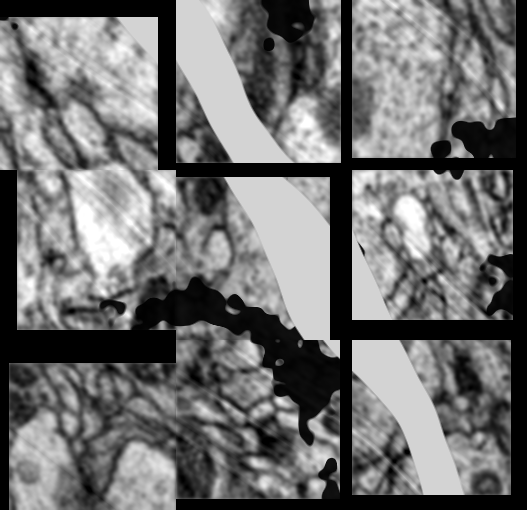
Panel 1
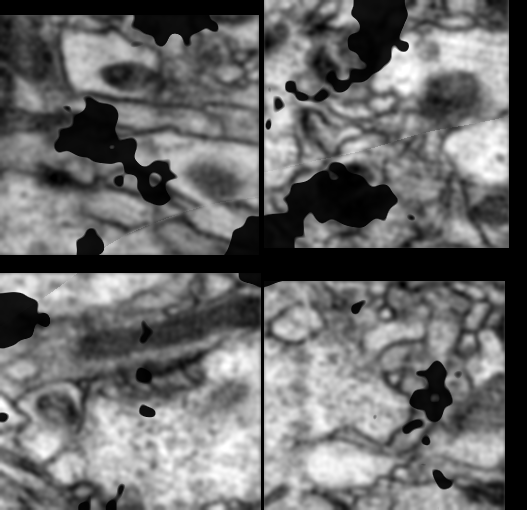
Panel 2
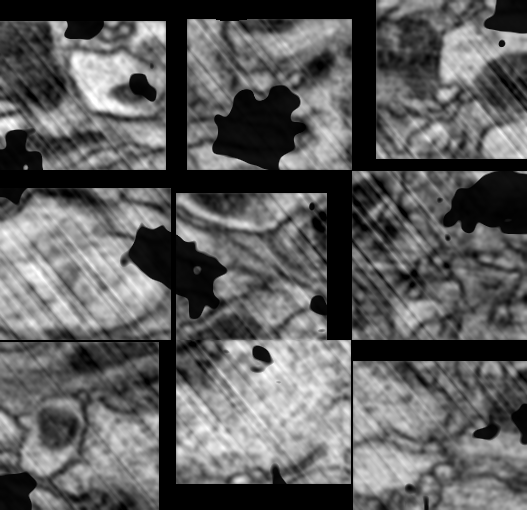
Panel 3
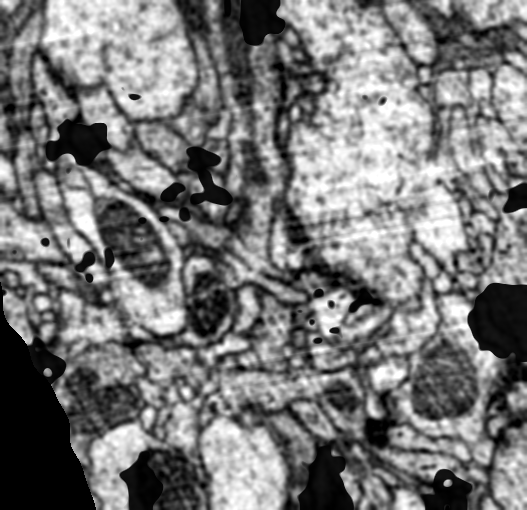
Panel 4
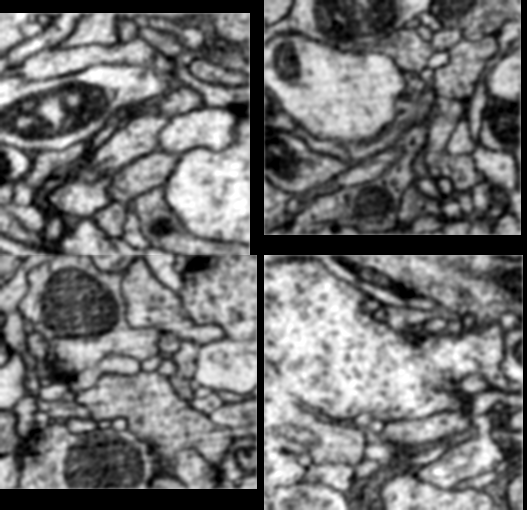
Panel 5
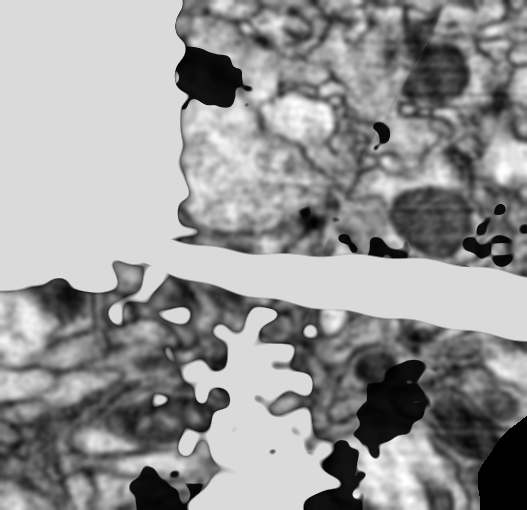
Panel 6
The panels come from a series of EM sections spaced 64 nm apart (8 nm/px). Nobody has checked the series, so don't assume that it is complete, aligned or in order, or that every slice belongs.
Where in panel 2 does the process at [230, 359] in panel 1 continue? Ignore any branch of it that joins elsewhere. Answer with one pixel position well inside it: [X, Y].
[377, 337]

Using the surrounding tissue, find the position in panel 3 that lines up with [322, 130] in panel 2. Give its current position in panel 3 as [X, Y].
[389, 123]

